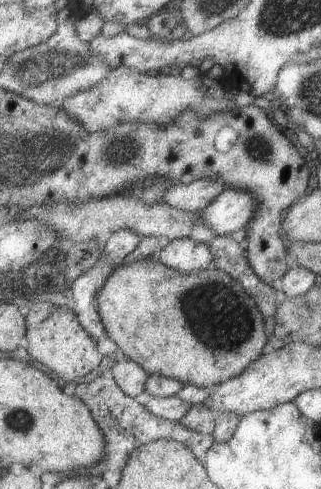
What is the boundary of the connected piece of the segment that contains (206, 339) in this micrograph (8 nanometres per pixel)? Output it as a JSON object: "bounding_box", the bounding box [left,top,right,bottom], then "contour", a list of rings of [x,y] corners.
{"bounding_box":[97,258,266,391],"contour":[[[146,258],[134,263],[123,263],[110,274],[97,298],[99,312],[107,329],[107,334],[129,359],[138,362],[150,373],[160,373],[164,376],[178,378],[184,384],[194,383],[198,386],[208,386],[213,391],[216,391],[226,380],[241,374],[250,363],[256,360],[258,355],[260,355],[260,351],[262,351],[262,347],[264,347],[264,343],[266,343],[266,335],[262,331],[262,316],[258,311],[257,305],[254,305],[253,298],[250,299],[249,294],[246,295],[240,283],[234,281],[224,270],[215,269],[210,271],[206,268],[186,273],[171,268],[159,259],[156,260],[154,258]]]}

